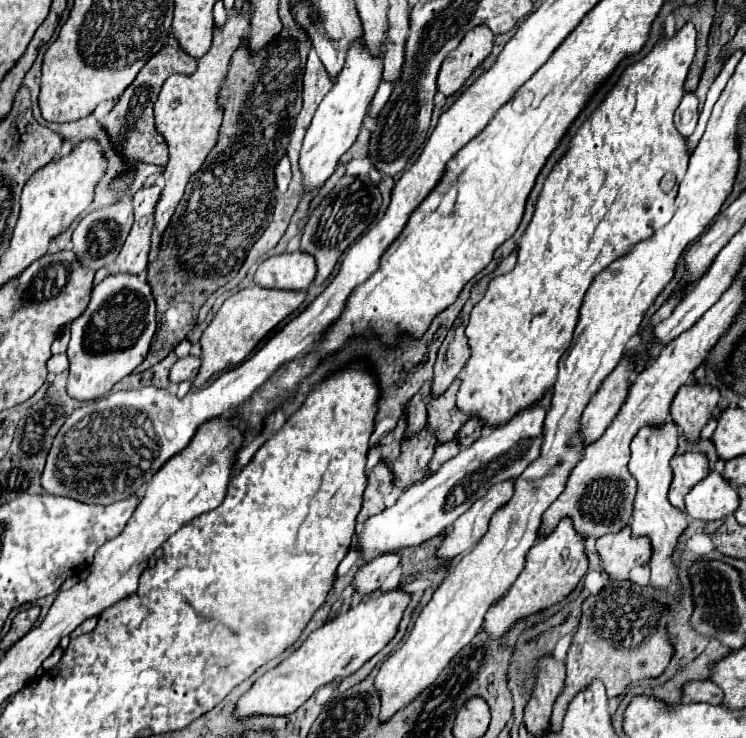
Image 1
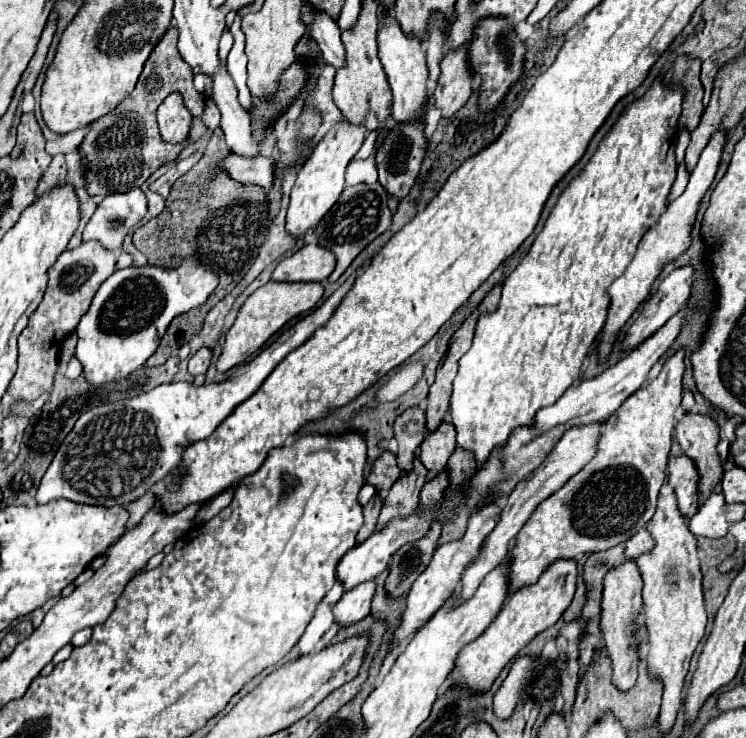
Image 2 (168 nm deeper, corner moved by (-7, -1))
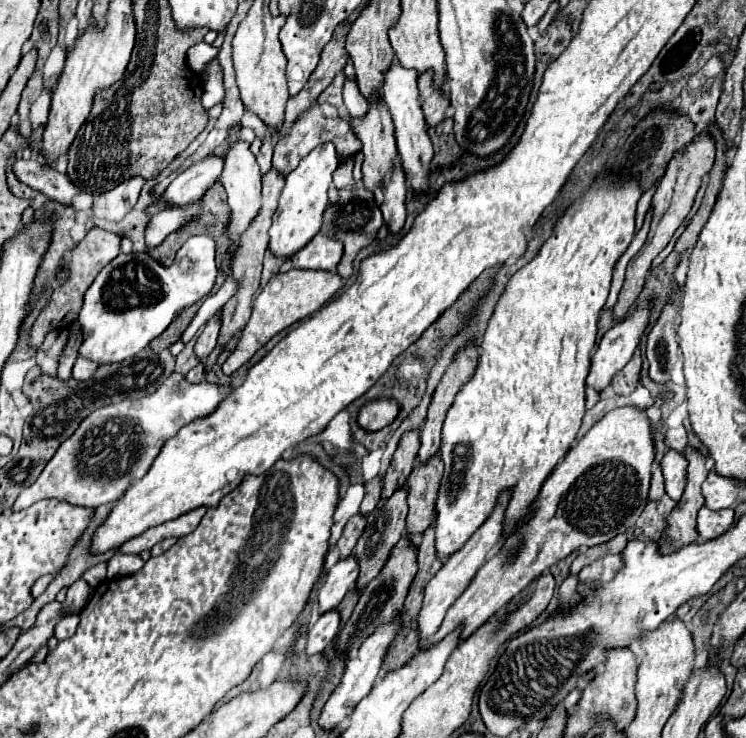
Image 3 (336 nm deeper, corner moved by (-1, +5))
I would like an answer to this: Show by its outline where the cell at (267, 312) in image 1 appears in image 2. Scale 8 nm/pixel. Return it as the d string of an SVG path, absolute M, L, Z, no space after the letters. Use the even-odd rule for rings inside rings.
M269 281L267 285L259 287L255 293L251 293L245 299L245 303L241 305L241 309L237 313L235 323L223 335L223 351L221 351L219 359L217 359L217 371L225 373L235 365L245 363L289 319L313 309L319 303L321 295L323 295L321 283L277 283L277 281Z

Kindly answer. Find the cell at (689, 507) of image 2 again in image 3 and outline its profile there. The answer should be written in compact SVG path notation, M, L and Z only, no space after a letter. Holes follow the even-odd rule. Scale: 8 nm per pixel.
M669 451L663 457L661 467L663 467L667 495L673 501L679 501L679 497L683 495L683 489L687 485L687 459L677 451Z

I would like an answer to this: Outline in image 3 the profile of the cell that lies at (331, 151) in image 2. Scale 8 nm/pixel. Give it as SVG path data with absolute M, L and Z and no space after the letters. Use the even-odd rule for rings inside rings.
M331 143L315 147L295 171L287 175L287 185L279 197L279 207L273 215L273 225L269 229L271 241L269 241L269 251L275 257L291 257L299 249L303 249L321 229L323 221L323 211L327 209L327 189L333 181L333 173L337 169L337 153Z

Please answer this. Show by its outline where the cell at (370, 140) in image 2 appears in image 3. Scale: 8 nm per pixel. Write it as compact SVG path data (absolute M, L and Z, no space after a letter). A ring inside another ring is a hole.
M354 156L341 163L336 169L333 177L333 185L337 189L347 188L353 181Z

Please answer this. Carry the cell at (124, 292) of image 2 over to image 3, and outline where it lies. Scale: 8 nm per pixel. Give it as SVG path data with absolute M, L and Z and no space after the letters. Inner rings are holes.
M207 235L191 237L177 253L171 267L159 265L149 253L121 253L109 261L85 293L79 323L85 329L79 355L91 361L119 363L137 355L169 323L195 301L203 299L215 285L215 243Z

